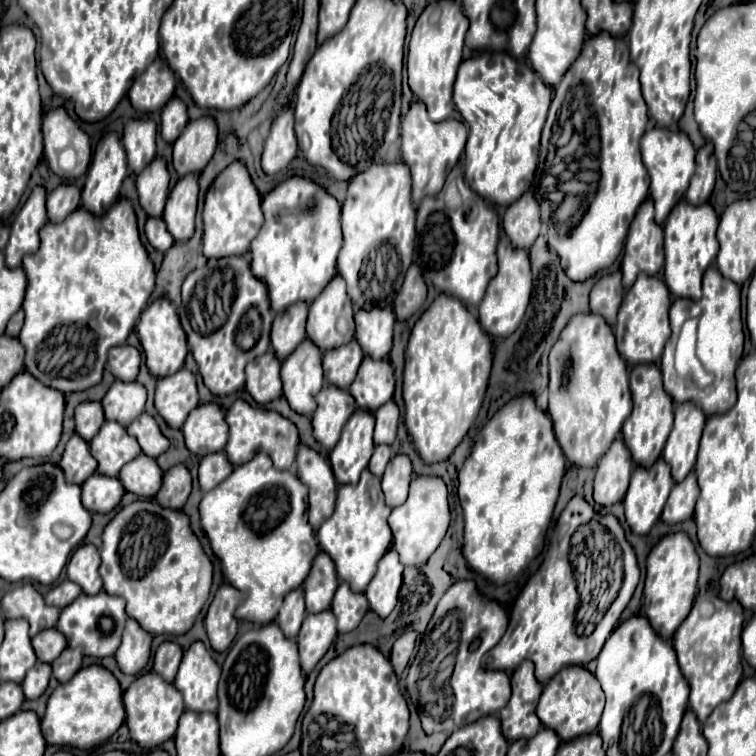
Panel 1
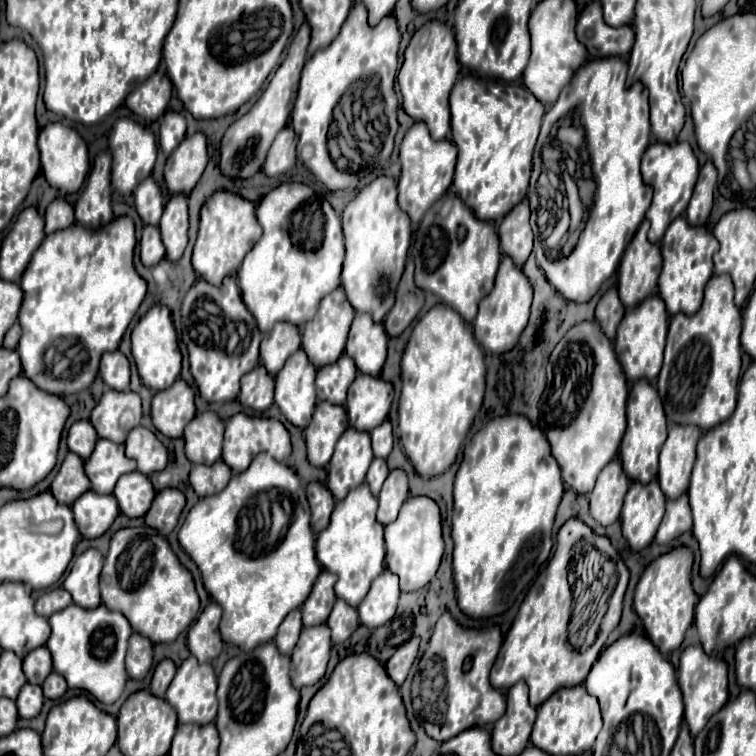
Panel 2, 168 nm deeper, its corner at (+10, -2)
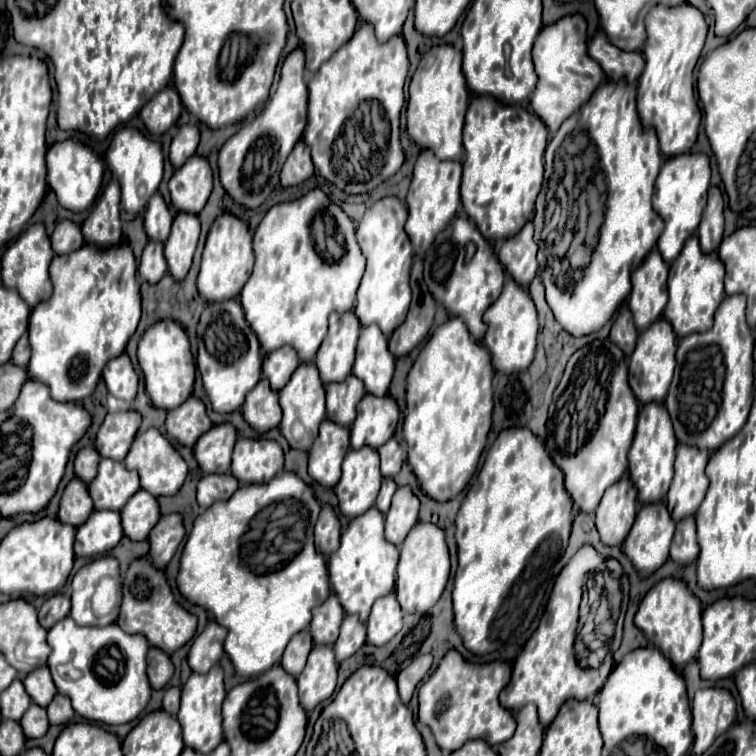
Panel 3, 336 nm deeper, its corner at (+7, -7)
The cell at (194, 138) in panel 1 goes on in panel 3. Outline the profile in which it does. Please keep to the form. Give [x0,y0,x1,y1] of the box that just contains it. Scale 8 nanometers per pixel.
[169,155,213,215]

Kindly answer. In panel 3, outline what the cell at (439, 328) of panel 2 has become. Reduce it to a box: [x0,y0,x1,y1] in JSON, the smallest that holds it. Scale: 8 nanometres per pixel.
[403,319,493,501]

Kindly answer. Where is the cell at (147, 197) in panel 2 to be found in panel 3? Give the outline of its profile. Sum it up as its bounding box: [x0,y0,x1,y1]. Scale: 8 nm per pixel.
[145,193,173,243]

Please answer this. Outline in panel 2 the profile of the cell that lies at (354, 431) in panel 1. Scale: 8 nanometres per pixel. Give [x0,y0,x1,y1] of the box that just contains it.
[328,428,374,500]

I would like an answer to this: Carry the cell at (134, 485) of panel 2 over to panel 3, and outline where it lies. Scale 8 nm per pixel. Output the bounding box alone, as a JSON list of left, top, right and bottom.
[121,489,161,541]

